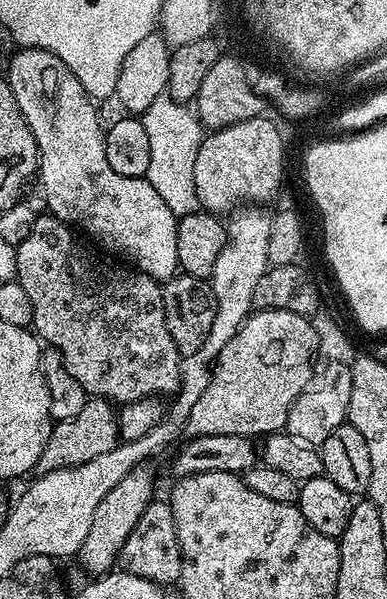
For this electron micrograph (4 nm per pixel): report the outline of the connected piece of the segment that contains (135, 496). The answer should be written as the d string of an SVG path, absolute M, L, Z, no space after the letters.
M143 464L132 468L104 500L96 508L96 516L92 516L92 528L88 528L88 536L84 536L84 544L78 549L76 562L79 562L90 576L109 574L115 569L118 560L118 550L124 546L124 540L128 538L128 532L136 526L136 520L155 501L154 474L149 470L150 466Z

